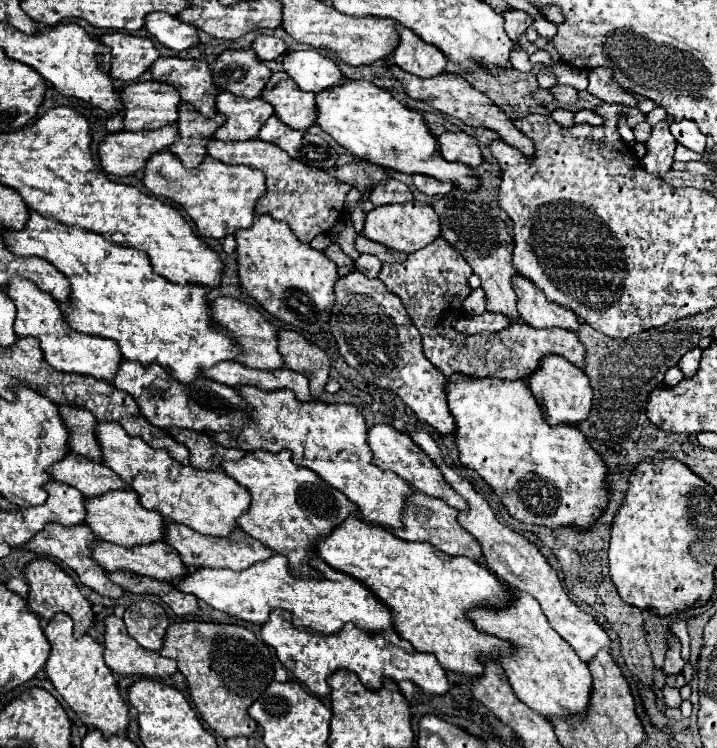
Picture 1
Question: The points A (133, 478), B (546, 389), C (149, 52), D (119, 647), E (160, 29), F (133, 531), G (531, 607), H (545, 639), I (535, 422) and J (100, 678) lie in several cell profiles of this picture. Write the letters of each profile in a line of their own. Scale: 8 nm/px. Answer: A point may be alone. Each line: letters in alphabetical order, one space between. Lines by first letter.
A
B
C
D
E
F
G H
I
J

